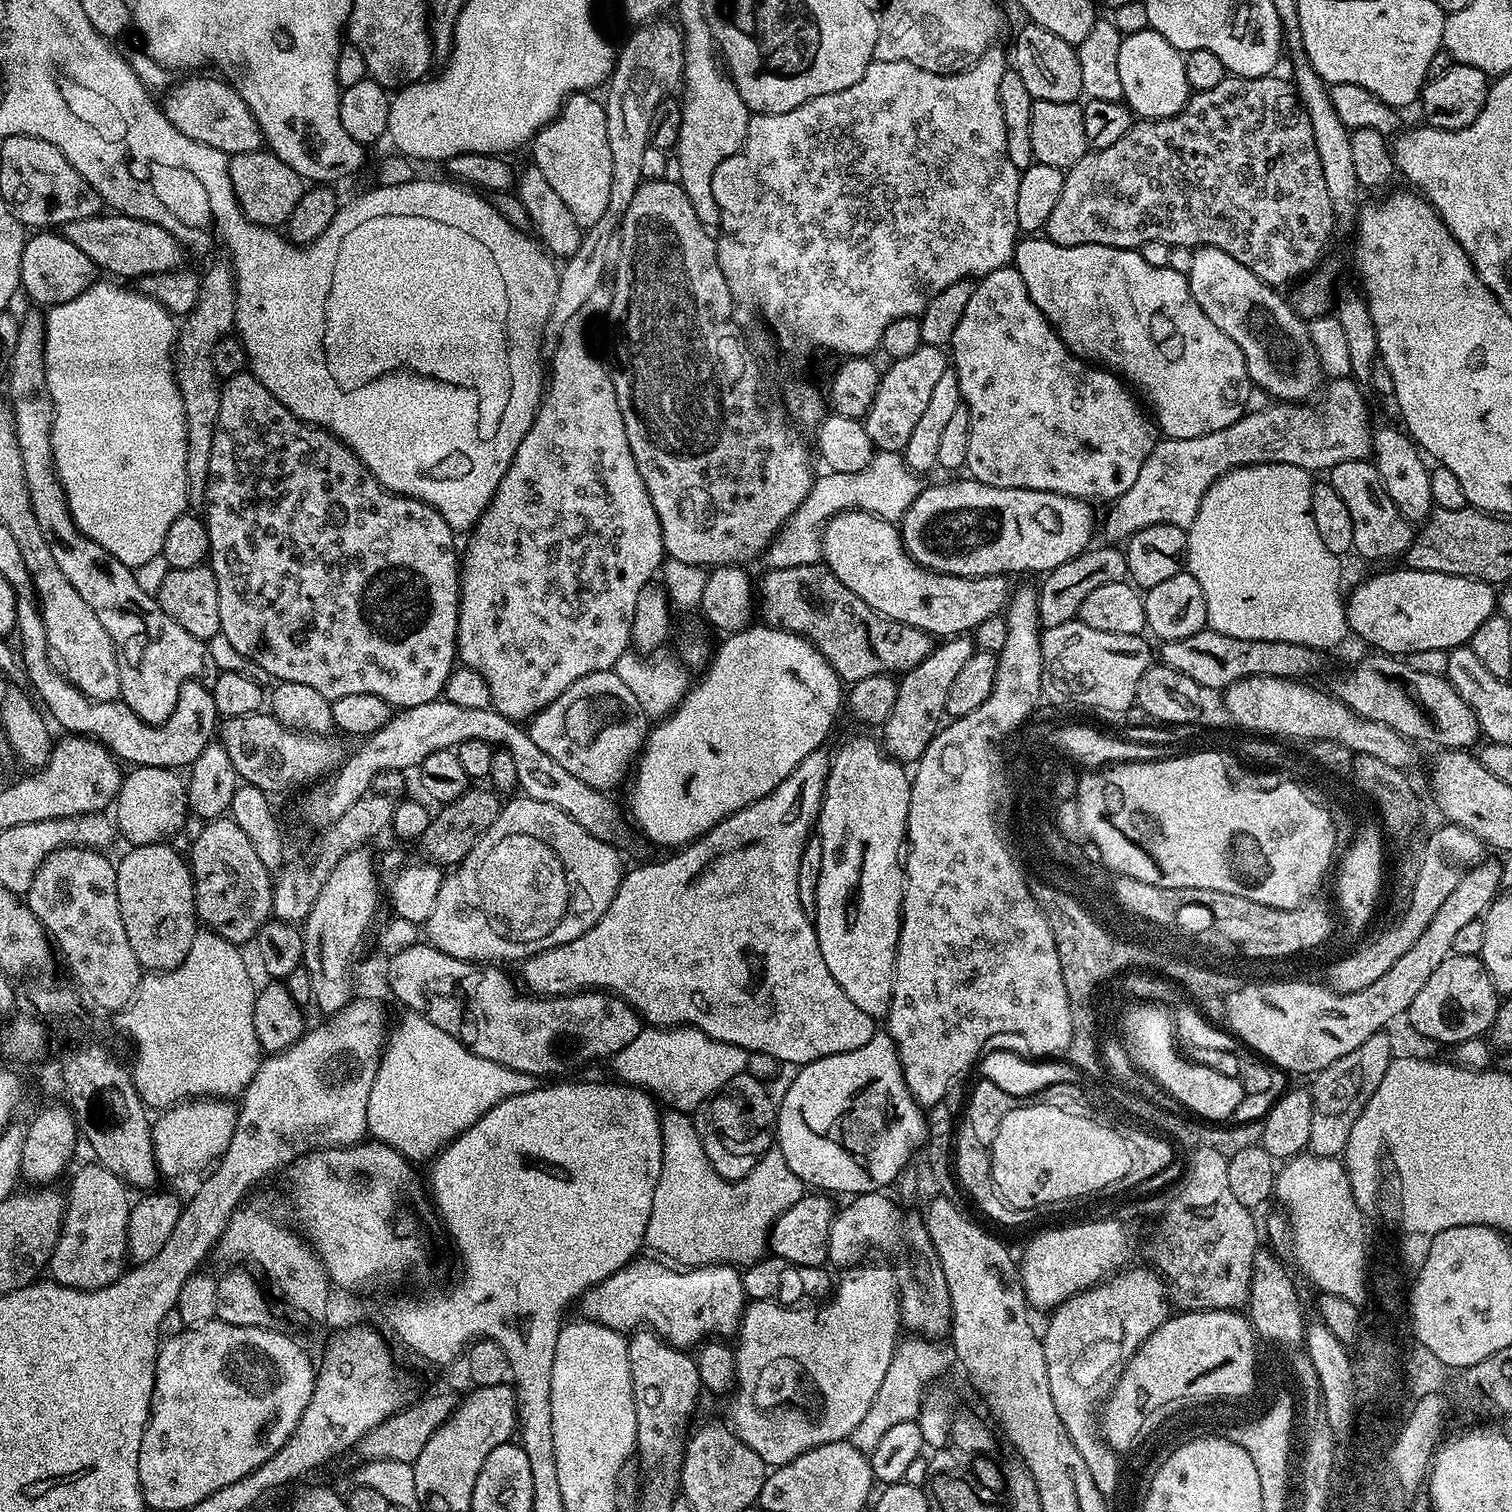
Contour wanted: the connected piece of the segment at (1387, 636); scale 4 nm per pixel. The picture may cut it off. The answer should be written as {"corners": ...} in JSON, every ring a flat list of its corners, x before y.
{"corners":[[1407,566,1396,568,1393,572,1380,572,1362,581,1346,596,1349,633,1353,637,1361,636,1372,647,1369,649,1397,658,1407,658,1422,650,1451,650,1467,645,1474,630,1478,630,1486,618,1494,615,1497,608,1498,596,1491,584,1472,580,1469,576,1423,572]]}

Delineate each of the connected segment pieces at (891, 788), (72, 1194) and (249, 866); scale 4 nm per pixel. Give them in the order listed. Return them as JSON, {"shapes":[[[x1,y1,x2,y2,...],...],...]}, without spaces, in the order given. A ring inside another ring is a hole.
{"shapes":[[[852,736,837,752,831,753,831,758,818,821,822,870,816,887,816,937,822,959,830,974,834,974,834,982,842,986,846,998,850,998,864,1016,884,1018,892,1001,892,975,896,969,896,947,904,907,906,868,902,863,902,849,908,834,912,782,905,765,892,759,877,737,875,740,872,736]],[[95,1162,82,1167,66,1192,63,1230,48,1267,51,1279,67,1288,100,1289,120,1279,125,1271,131,1201,123,1180]],[[230,818,207,821,192,844,190,867,196,885,199,923,237,946,255,941,256,932,272,916,273,877,262,866,254,842]]]}

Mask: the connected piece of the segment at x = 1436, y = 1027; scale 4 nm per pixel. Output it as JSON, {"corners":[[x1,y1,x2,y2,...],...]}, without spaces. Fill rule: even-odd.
{"corners":[[1453,954,1441,962,1430,978,1426,978,1426,986,1418,990,1407,1012,1409,1022,1420,1034,1441,1045,1455,1046,1483,1037,1496,1020,1501,1003,1501,997,1480,957]]}

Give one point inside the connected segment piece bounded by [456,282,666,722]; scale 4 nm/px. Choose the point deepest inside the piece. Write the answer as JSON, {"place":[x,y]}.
{"place":[548,584]}

